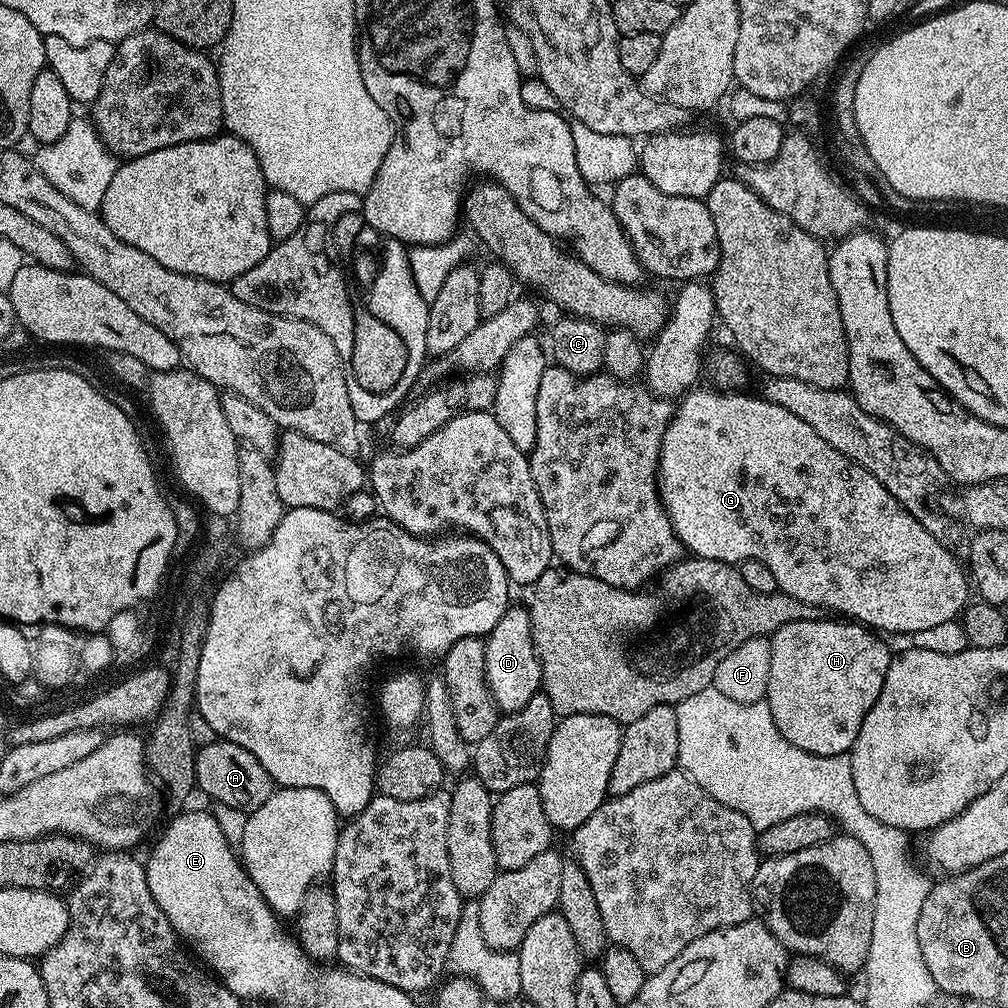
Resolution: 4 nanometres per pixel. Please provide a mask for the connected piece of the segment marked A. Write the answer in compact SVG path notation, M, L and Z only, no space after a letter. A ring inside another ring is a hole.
M212 738L209 744L201 743L196 749L196 788L204 791L210 801L226 803L245 813L258 810L274 791L270 774L266 774L262 762L250 750L242 750L242 746L219 738Z

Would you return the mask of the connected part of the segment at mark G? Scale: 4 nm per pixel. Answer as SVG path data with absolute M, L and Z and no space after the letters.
M697 386L675 405L674 415L666 434L662 438L662 450L660 451L660 471L658 473L658 487L660 490L660 501L668 512L672 528L676 537L684 544L685 549L693 557L702 560L713 560L714 562L726 562L733 566L739 566L745 560L757 560L766 566L774 574L774 582L777 589L787 596L798 598L798 602L812 604L815 608L827 610L840 618L847 618L864 627L875 630L877 633L905 632L911 634L918 630L927 630L938 626L942 622L956 620L963 613L969 603L968 590L970 594L970 576L962 563L961 557L952 552L918 518L914 518L902 505L896 501L894 494L870 474L862 466L858 466L846 454L834 450L826 438L821 438L814 426L809 426L798 418L798 414L790 414L786 406L778 406L774 402L756 396L743 396L740 390L717 390L715 387Z

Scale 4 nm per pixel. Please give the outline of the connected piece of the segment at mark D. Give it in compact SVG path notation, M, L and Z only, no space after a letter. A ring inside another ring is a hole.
M509 606L504 616L498 618L498 626L494 626L494 630L490 630L484 640L484 665L488 689L501 713L522 710L522 706L526 706L526 702L530 702L530 698L534 698L541 691L542 666L532 641L527 607Z

